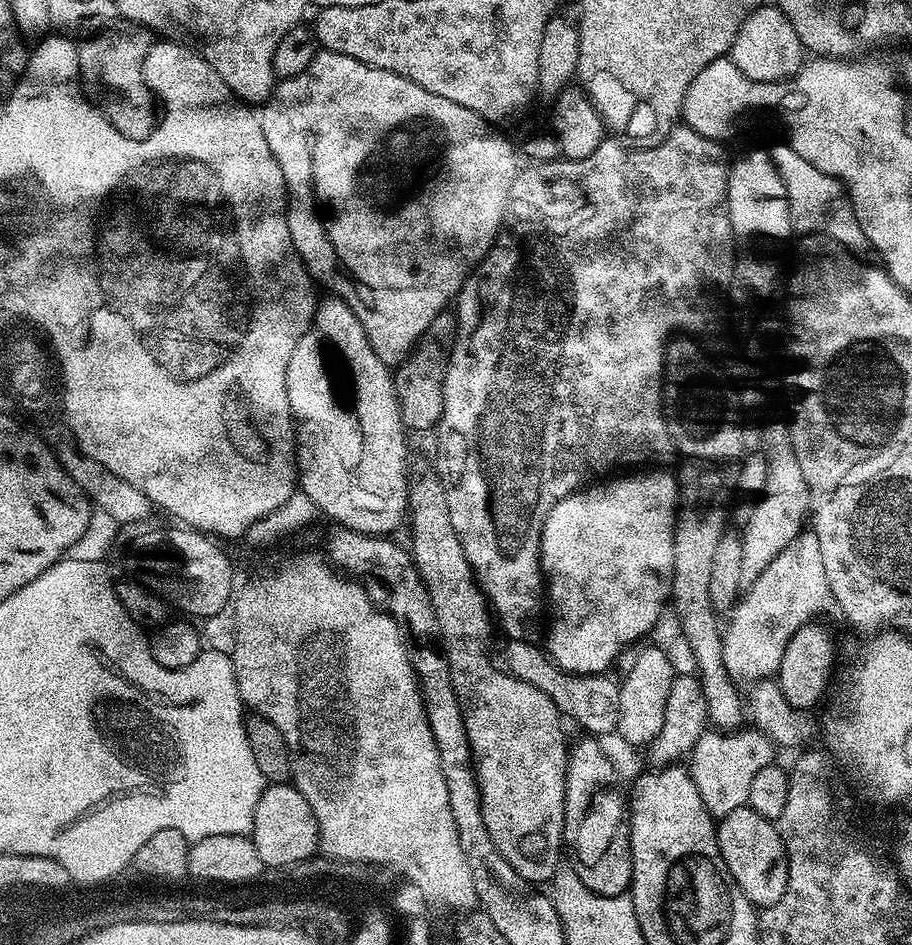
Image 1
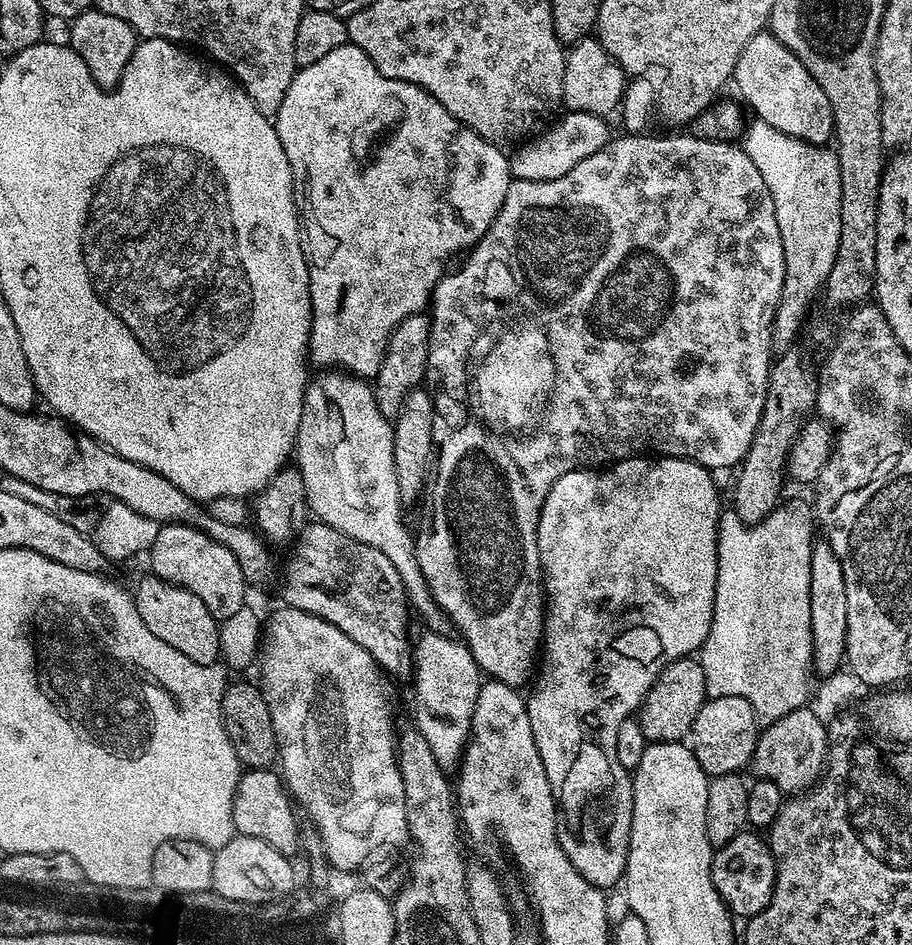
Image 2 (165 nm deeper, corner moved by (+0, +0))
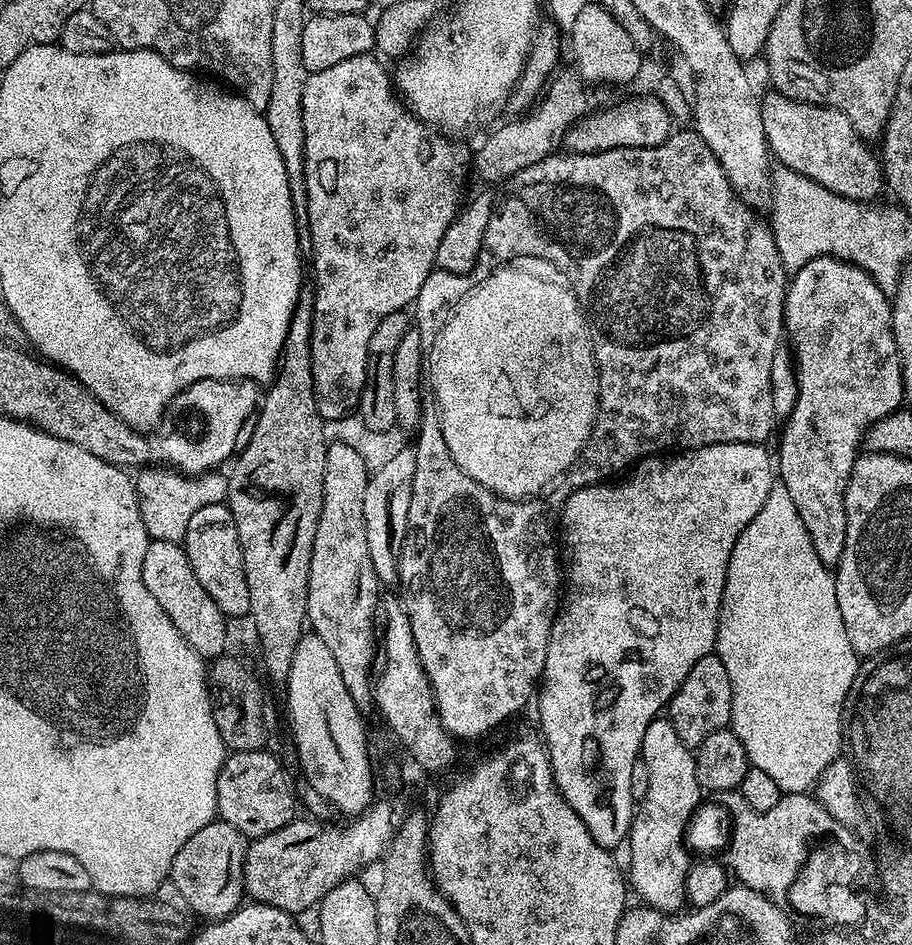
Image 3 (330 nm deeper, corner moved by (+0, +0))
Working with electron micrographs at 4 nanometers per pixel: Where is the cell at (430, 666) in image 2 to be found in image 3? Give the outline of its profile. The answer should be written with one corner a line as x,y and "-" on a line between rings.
407,444
391,461
371,471
364,492
362,515
366,527
367,552
376,577
386,586
399,581
399,551
409,526
410,499
416,470
417,449

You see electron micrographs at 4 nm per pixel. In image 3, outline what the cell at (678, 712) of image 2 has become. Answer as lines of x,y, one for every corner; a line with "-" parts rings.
713,654
703,656
686,674
680,688
672,695
666,709
667,719
671,720
674,730
678,730
678,738
687,748
699,748
710,734
728,728
732,722
732,691
730,690
730,674
726,674
726,666
722,666
720,657

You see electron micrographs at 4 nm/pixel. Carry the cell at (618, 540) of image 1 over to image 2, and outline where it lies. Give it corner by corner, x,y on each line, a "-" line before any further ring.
644,454
630,456
626,460
617,460
611,466
605,467
603,470
577,470
562,474
562,478
558,478
554,482
554,486
546,494
545,504
542,506
540,521
538,522
538,554
540,555
540,568
543,572
543,586
546,593
546,611
544,614
544,635
542,637
542,659
538,664
538,675
535,677
534,683
531,685
532,697
527,697
526,703
528,713
530,714
530,730
534,730
534,742
538,746
538,754
542,758
542,766
546,766
546,778
550,782
550,786
556,793
556,803
559,811
562,813
562,828
568,831
560,836
560,844
564,847
564,852
568,856
568,861
576,867
578,874
582,874
582,878
586,878
586,882
590,882
594,887
601,890
612,890
623,881
624,867
626,866
626,858
628,857
628,847
630,846
630,826
632,825
632,778
624,769
622,762
618,762
618,750
616,743
618,742
618,730
622,726
622,722
629,719
643,704
646,694
654,686
654,682
662,674
662,670
670,662
680,660
684,656
692,656
699,653
701,646
706,642
706,634
710,634
710,622
714,614
714,590
716,589
716,579
718,578
718,546
716,545
716,535
720,529
720,518
722,515
722,507
720,508
720,492
716,489
716,480
709,469
702,467
701,464
695,464
693,460
683,460
677,456
661,456
649,458

